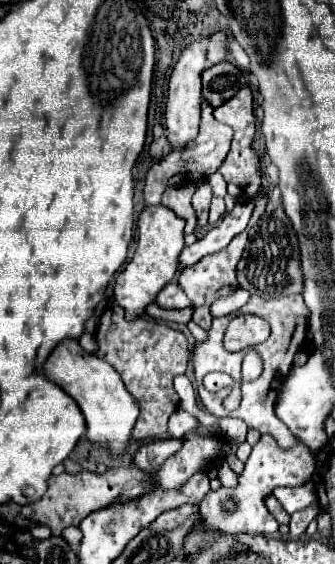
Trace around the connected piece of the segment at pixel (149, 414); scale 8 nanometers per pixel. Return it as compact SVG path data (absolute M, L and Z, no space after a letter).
M111 298L97 322L95 356L107 360L123 378L127 390L137 398L141 414L133 428L135 440L153 440L167 434L167 420L179 406L179 396L173 390L173 378L185 374L189 364L189 342L185 334L159 324L155 320L127 322L123 310Z

